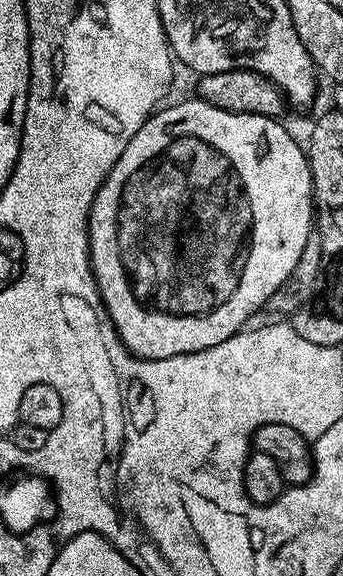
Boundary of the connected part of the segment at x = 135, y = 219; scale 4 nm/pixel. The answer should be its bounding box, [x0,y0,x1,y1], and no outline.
[89,100,315,360]

